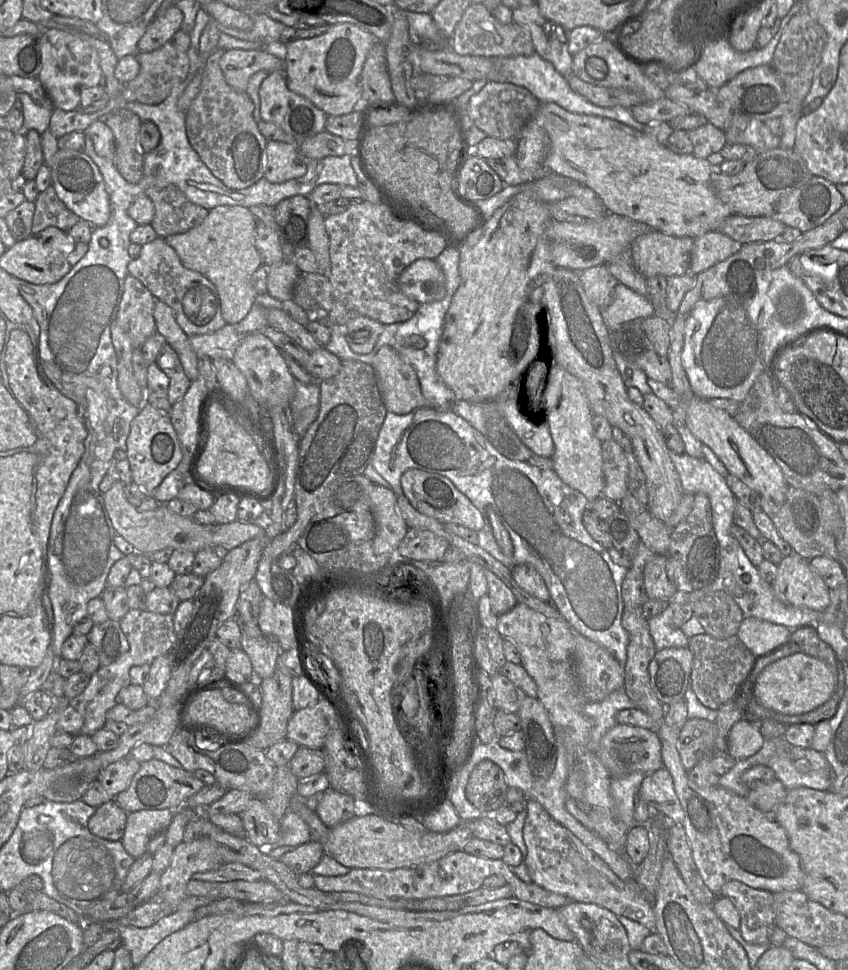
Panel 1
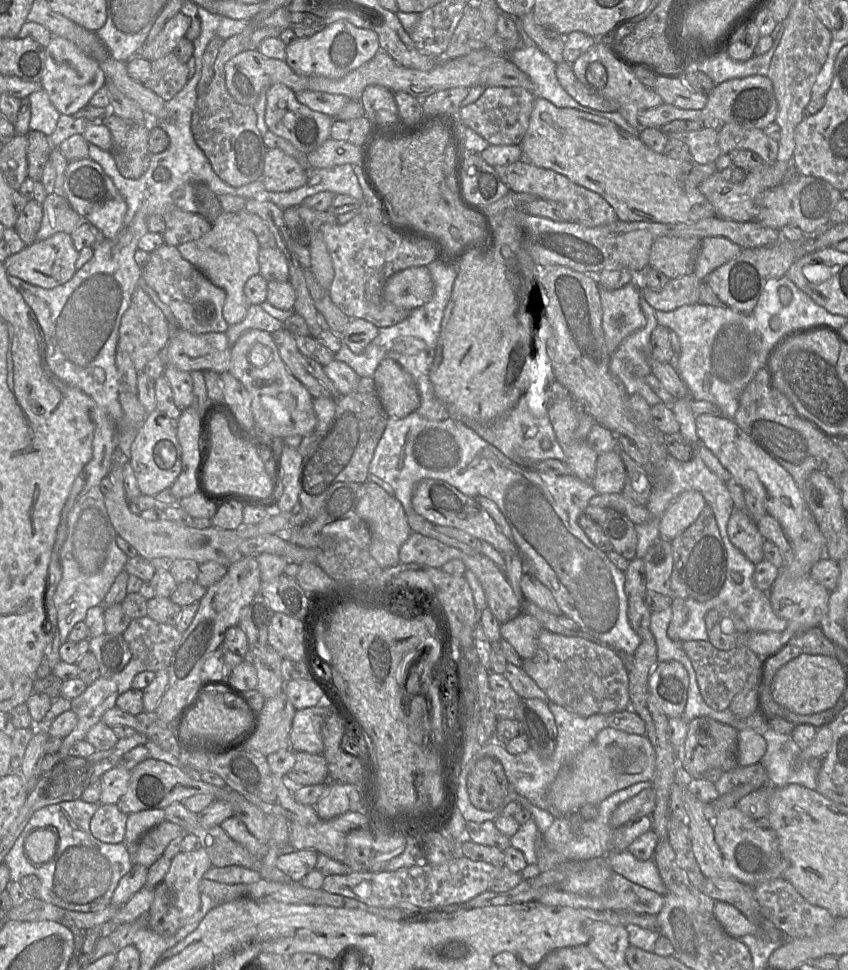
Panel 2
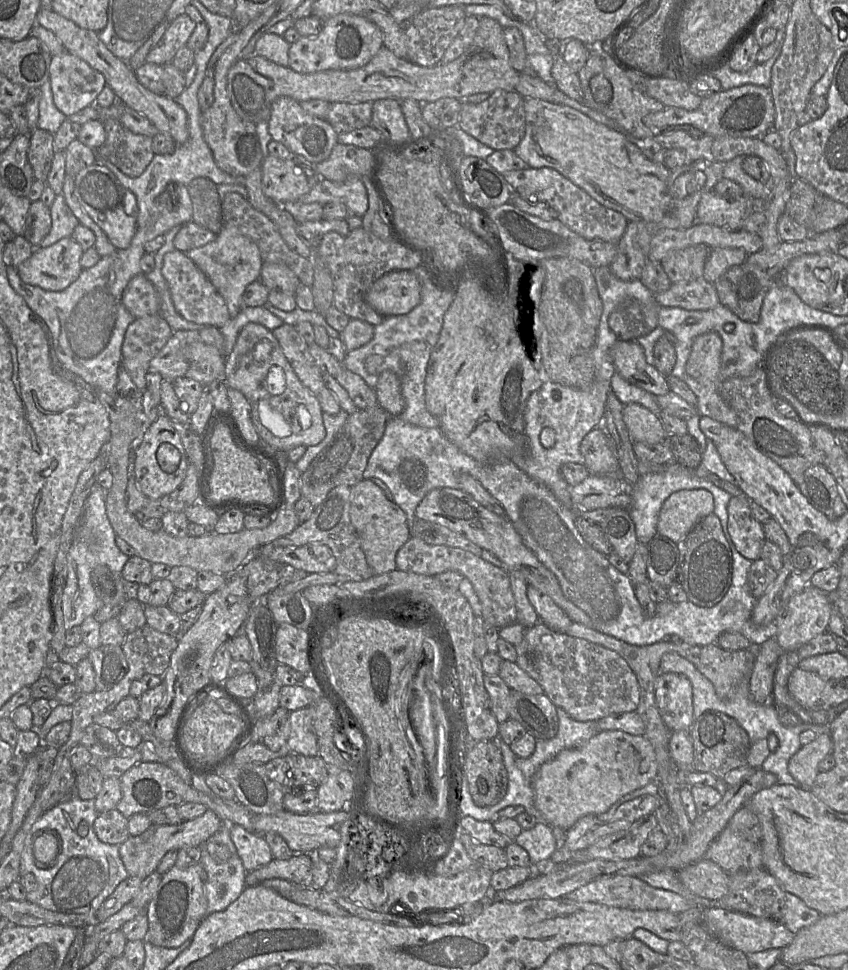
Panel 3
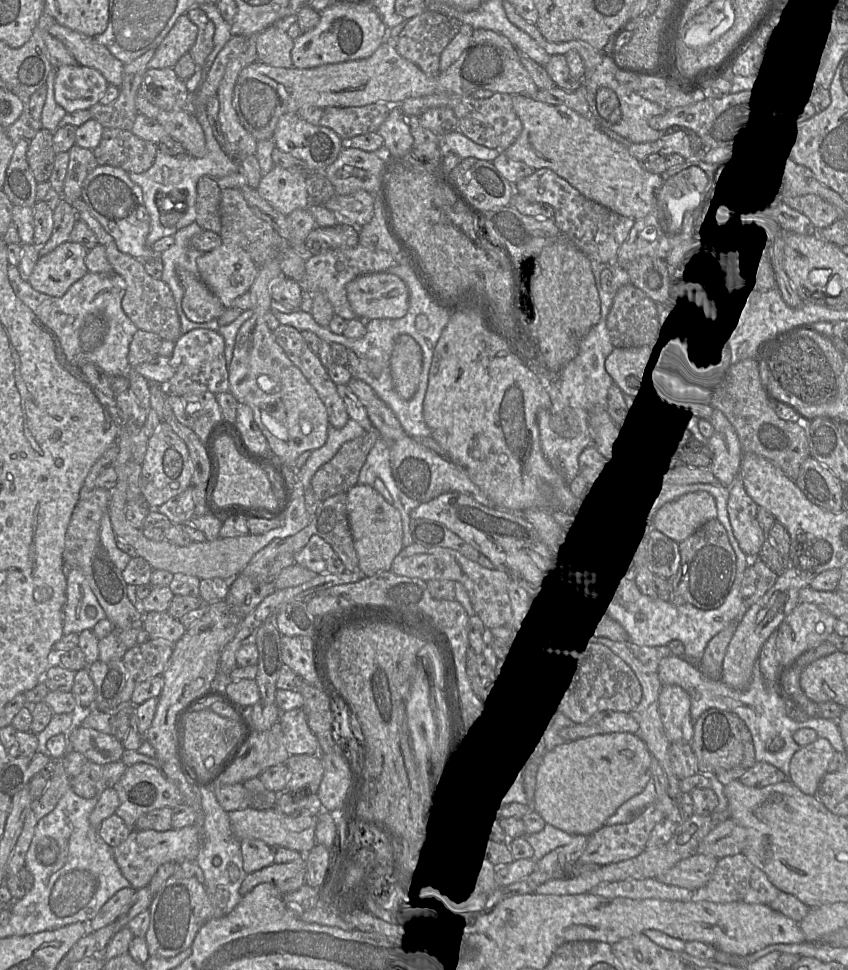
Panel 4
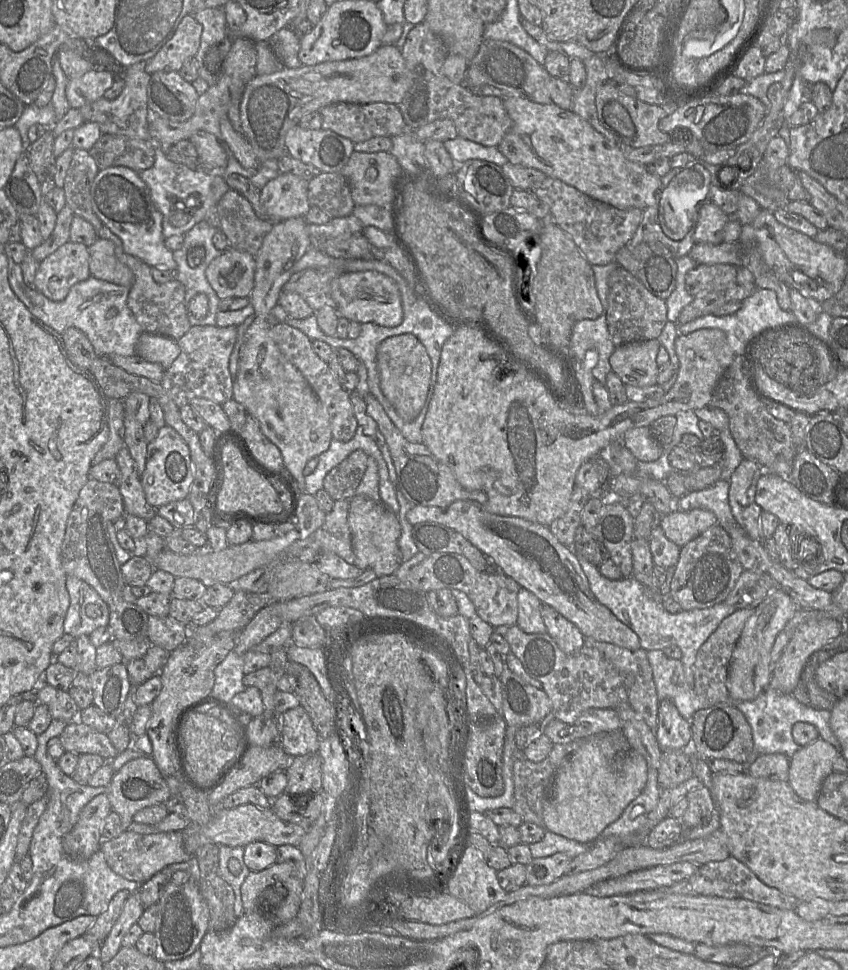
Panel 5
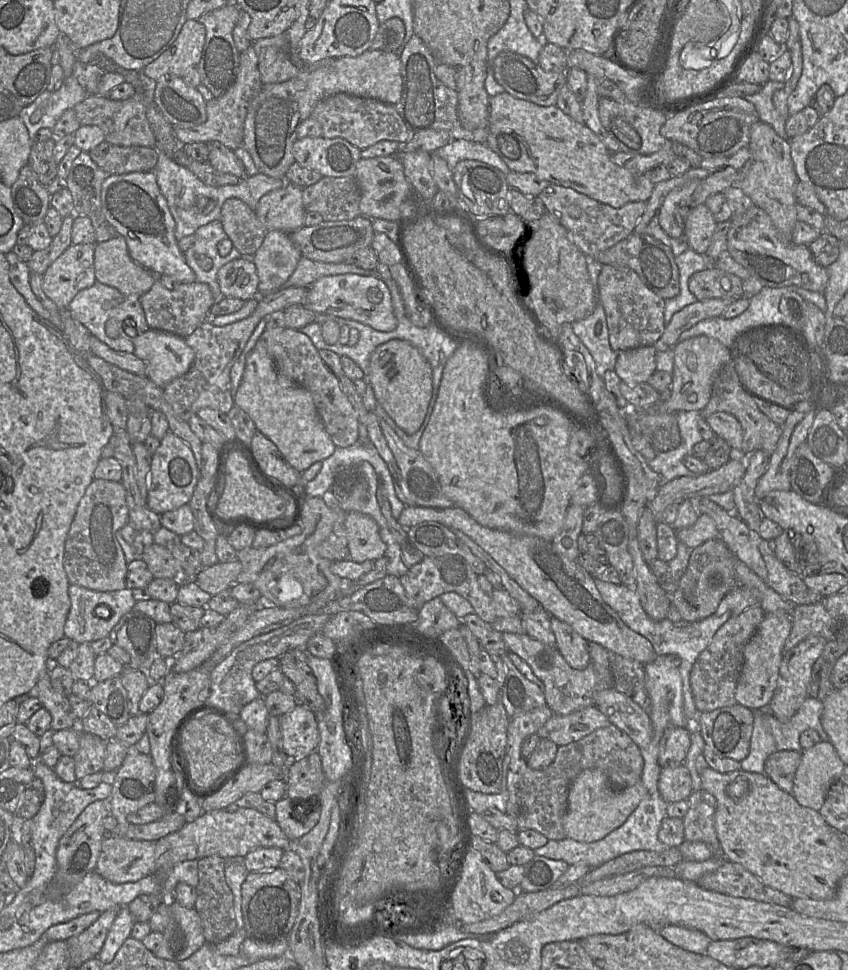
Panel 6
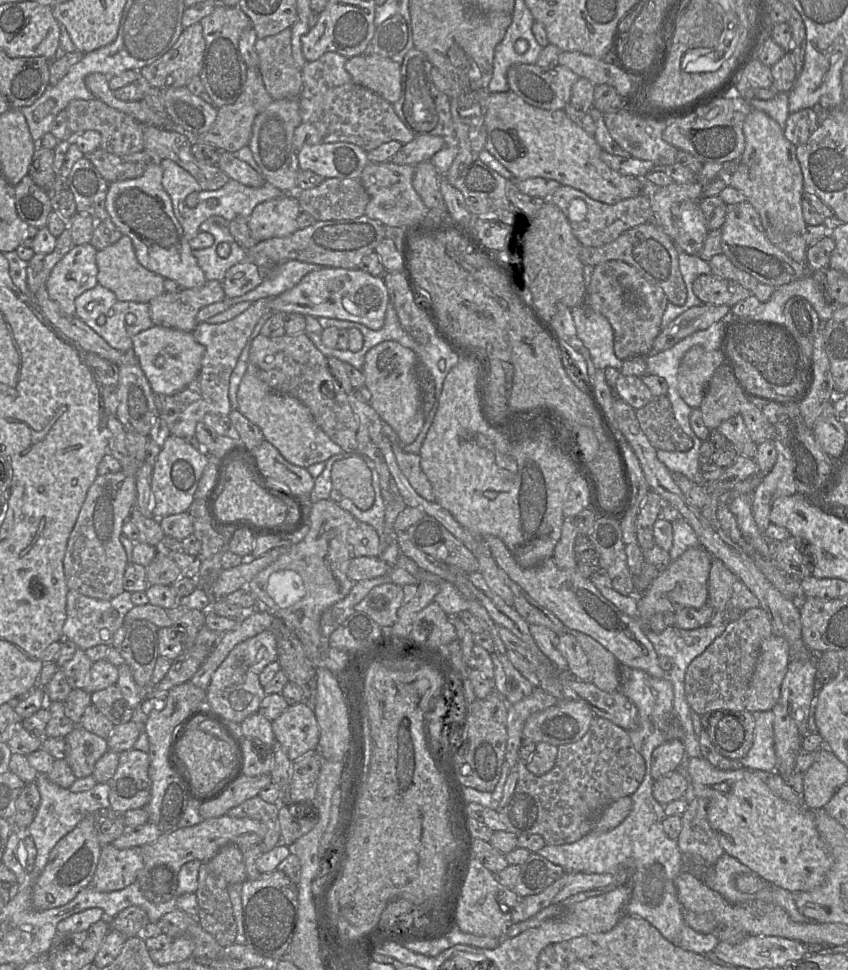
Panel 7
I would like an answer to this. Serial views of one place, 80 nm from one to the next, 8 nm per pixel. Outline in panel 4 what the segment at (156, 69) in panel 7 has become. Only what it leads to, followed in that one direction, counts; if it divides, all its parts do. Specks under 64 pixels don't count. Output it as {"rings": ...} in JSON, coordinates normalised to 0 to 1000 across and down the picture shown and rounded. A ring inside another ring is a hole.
{"rings":[[[219,13],[215,14],[183,52],[175,70],[204,70],[217,56],[224,54],[232,34],[232,26],[223,20]]]}

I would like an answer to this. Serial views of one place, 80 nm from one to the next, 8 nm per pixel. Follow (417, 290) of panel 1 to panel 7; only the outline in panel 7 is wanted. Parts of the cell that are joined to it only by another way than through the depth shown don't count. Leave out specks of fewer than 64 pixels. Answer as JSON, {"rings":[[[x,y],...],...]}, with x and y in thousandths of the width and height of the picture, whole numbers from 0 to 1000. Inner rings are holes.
{"rings":[[[382,275],[375,279],[368,279],[360,284],[346,297],[333,303],[311,307],[317,309],[316,322],[324,323],[353,323],[358,326],[384,327],[400,330],[414,331],[430,335],[438,340],[448,340],[453,335],[456,314],[459,312],[459,301],[450,286],[440,285],[423,277],[402,277]]]}

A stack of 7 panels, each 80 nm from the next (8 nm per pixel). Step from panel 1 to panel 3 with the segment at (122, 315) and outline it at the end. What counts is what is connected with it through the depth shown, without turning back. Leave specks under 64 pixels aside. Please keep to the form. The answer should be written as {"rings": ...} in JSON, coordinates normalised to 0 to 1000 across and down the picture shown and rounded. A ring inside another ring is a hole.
{"rings":[[[189,325],[159,328],[151,336],[144,355],[144,377],[166,403],[173,401],[176,373],[198,353],[204,340]]]}

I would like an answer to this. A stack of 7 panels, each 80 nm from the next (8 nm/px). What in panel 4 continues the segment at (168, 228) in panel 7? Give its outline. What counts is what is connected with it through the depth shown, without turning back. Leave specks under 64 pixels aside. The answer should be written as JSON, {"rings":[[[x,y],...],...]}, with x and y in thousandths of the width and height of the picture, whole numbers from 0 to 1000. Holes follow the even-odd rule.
{"rings":[[[116,170],[100,185],[97,193],[97,206],[106,221],[136,247],[139,258],[162,267],[177,267],[189,262],[183,261],[172,251],[177,238],[177,223],[171,212],[165,192],[152,182],[152,178],[143,173]]]}

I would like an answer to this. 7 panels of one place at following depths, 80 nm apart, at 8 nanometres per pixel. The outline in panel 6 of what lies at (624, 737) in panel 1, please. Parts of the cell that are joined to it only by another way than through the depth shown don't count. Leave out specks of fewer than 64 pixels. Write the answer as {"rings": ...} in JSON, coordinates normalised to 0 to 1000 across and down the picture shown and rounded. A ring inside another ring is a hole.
{"rings":[[[689,794],[676,805],[671,814],[670,831],[664,843],[667,864],[690,869],[709,866],[731,853],[761,821],[762,814],[755,805],[735,814],[728,814],[709,794]]]}

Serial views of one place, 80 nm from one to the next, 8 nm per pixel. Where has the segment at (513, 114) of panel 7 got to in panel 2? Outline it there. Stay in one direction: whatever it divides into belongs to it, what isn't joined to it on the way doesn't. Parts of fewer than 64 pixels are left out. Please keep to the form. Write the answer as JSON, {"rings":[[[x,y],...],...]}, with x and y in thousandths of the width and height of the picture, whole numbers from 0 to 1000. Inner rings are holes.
{"rings":[[[632,100],[623,132],[612,148],[616,162],[627,170],[650,174],[665,180],[676,189],[708,201],[736,229],[817,230],[844,223],[841,212],[823,192],[813,190],[817,166],[792,164],[774,158],[752,140],[736,135],[724,126],[677,111],[659,111],[646,103]]]}

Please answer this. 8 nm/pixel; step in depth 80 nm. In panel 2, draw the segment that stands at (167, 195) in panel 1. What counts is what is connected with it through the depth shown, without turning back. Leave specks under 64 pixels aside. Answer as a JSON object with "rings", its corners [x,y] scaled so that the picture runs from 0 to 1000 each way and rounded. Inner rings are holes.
{"rings":[[[210,213],[199,215],[192,223],[195,238],[193,251],[200,254],[233,247],[245,238],[250,231],[236,220],[226,220],[213,216]]]}

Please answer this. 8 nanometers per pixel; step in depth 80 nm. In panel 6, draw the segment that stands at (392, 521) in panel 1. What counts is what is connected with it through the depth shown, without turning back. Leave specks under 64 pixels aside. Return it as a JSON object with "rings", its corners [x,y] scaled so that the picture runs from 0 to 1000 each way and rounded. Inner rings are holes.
{"rings":[[[413,527],[408,529],[406,544],[413,577],[442,578],[454,572],[456,563],[448,554],[446,540],[438,532]]]}

